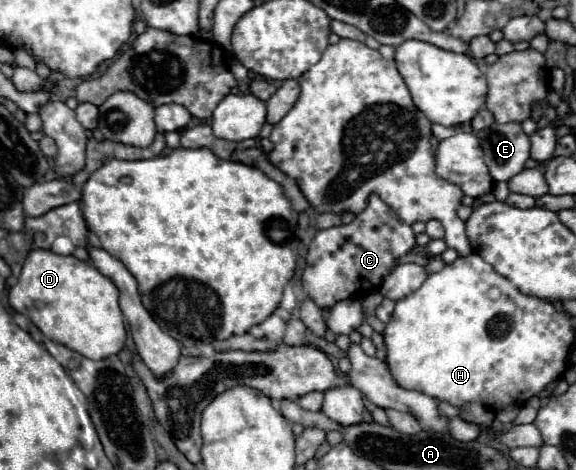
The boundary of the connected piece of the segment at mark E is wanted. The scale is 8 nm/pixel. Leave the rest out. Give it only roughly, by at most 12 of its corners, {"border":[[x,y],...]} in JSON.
{"border":[[519,123],[479,131],[495,181],[525,169],[529,137]]}

